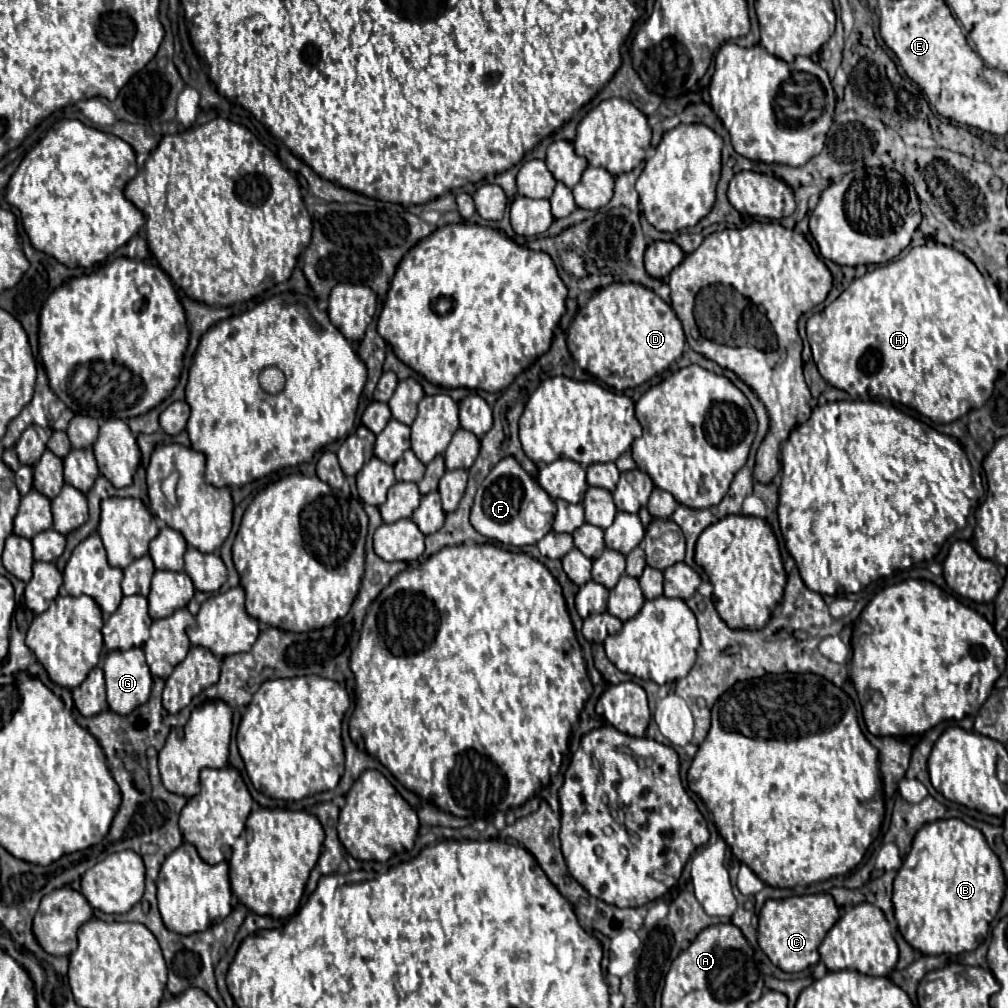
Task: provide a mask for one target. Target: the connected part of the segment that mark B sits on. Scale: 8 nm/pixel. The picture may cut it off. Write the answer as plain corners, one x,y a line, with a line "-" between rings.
959,818
935,820
925,824
913,838
911,852
903,860
893,880
893,908
901,936
913,950
927,956
961,954
975,950
988,936
991,920
995,918
1007,890
1007,880
999,858
987,846
981,830
965,824

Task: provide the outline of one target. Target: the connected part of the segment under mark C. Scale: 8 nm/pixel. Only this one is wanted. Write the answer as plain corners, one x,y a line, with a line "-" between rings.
807,894
791,896
785,900
767,900
759,914
759,946
783,972
801,972
819,962
817,948
837,918
839,908
831,894

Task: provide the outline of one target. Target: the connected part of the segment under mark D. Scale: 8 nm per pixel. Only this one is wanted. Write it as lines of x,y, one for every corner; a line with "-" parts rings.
615,282
593,292
571,324
567,330
571,356
583,370
617,392
637,388
667,370
683,354
685,346
685,334
673,308
653,290
633,282

